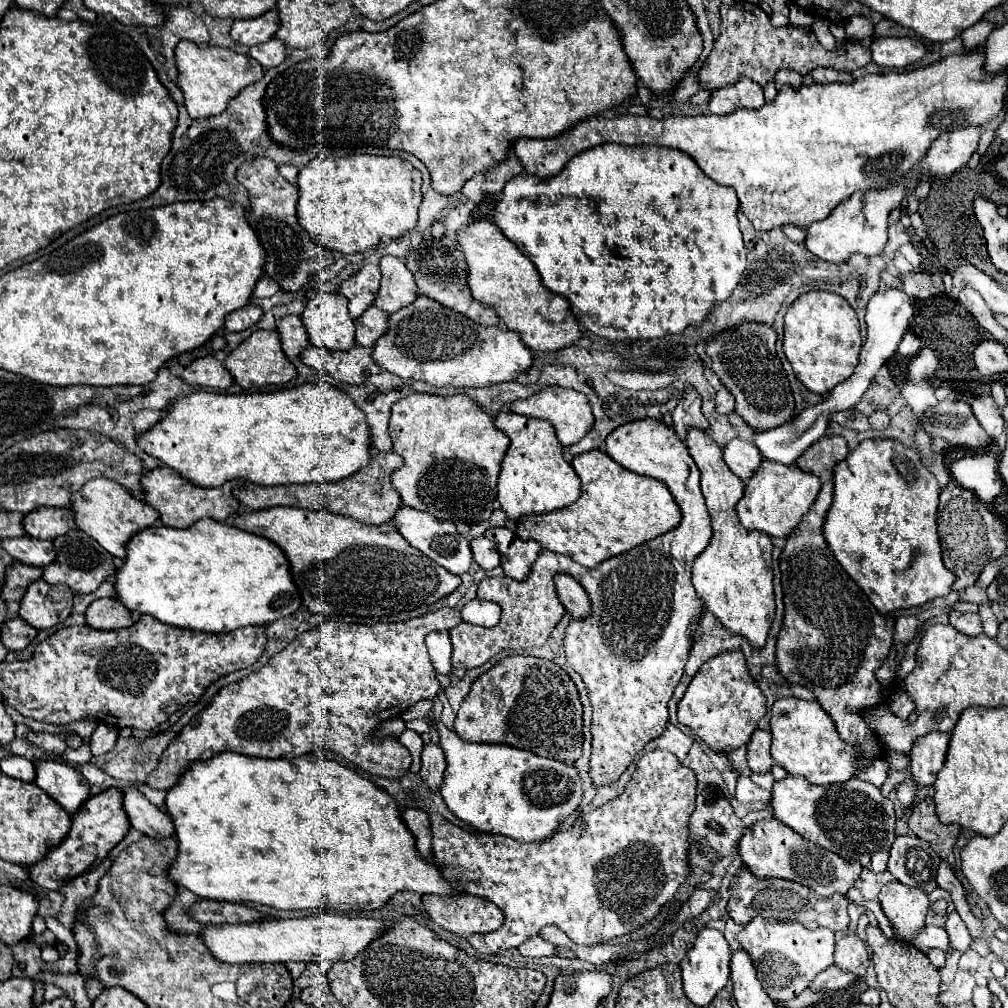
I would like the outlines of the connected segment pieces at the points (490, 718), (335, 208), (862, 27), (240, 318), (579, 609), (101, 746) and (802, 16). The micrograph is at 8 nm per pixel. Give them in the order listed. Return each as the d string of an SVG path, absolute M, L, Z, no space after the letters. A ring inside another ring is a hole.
M513 654L475 680L457 712L455 732L467 742L509 744L571 764L583 752L583 704L575 682L559 664Z
M353 154L353 156L323 156L323 158L315 158L311 160L309 164L305 164L301 170L299 170L299 176L297 176L297 186L299 186L299 202L297 202L297 218L299 218L299 224L303 224L303 228L319 242L323 244L325 248L329 250L337 250L337 252L343 252L343 254L351 254L351 252L363 252L367 248L373 248L381 242L383 236L387 238L401 238L403 234L407 234L409 230L415 228L417 224L417 212L419 212L419 204L423 200L421 196L421 174L419 170L415 170L415 166L403 158L387 158L387 156L369 156L369 154Z
M851 16L845 24L847 30L847 38L855 38L855 40L865 40L871 38L875 32L875 24L865 18L865 16Z
M249 302L243 308L227 314L225 328L227 328L227 332L241 332L241 330L251 328L255 322L259 322L261 316L263 316L263 310L257 304Z
M569 574L555 576L555 586L557 586L557 594L559 594L563 606L567 608L567 612L573 618L585 620L591 614L591 600L589 600L587 592Z
M99 724L99 728L93 732L91 736L91 754L93 756L101 756L105 752L109 752L109 742L117 740L117 730L113 726L103 726Z
M795 4L789 6L789 24L791 24L791 26L809 28L811 22L813 22L813 18L811 18L807 12L803 12L799 6L795 6Z

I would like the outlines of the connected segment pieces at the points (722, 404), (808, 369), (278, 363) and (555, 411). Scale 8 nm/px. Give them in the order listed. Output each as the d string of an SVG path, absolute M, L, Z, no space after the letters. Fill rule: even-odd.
M721 388L717 392L717 398L715 398L715 410L719 414L731 414L735 410L735 400L731 396L731 392L727 392L727 388Z
M807 292L799 296L785 314L785 340L783 350L793 366L799 382L815 392L827 394L835 384L843 382L855 370L861 352L859 320L849 302L833 292Z
M257 330L253 332L245 342L241 342L225 360L223 360L225 368L231 372L233 380L241 386L241 388L253 388L253 386L267 386L267 384L287 384L297 376L295 366L287 360L287 356L281 350L279 344L279 334L267 332L267 330Z
M559 386L545 388L531 398L517 400L517 402L511 404L511 410L517 412L517 414L523 414L523 416L549 420L555 426L557 438L563 446L571 446L571 444L579 442L581 438L585 438L589 434L589 430L593 428L593 422L595 422L595 418L591 416L591 404L589 404L587 396L581 394L581 392L575 392L575 390L563 390Z

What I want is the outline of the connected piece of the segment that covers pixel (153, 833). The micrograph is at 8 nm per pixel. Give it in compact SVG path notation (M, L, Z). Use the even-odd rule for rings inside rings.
M125 788L125 812L131 826L149 838L169 838L175 834L169 814L153 806L137 788Z

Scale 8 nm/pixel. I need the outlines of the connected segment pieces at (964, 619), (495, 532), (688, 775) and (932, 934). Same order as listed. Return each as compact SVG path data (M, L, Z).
M951 612L951 626L967 636L979 636L983 634L981 616L977 612Z
M489 528L485 536L497 544L505 574L513 580L525 580L541 554L541 546L535 540L519 540L509 528Z
M653 750L639 758L623 794L585 814L581 818L581 826L575 830L557 832L551 840L539 844L515 842L501 834L469 832L441 814L429 814L433 836L431 850L441 876L457 894L491 900L505 914L505 922L497 932L471 934L467 942L481 954L499 954L509 948L517 948L549 924L561 928L577 944L603 944L643 928L669 900L673 900L679 886L691 874L687 826L689 816L695 810L695 788L697 780L691 768L685 768L677 756L667 750Z
M925 926L913 940L911 944L915 944L921 952L927 952L929 948L939 948L939 950L947 950L949 946L949 936L943 928L939 926Z

